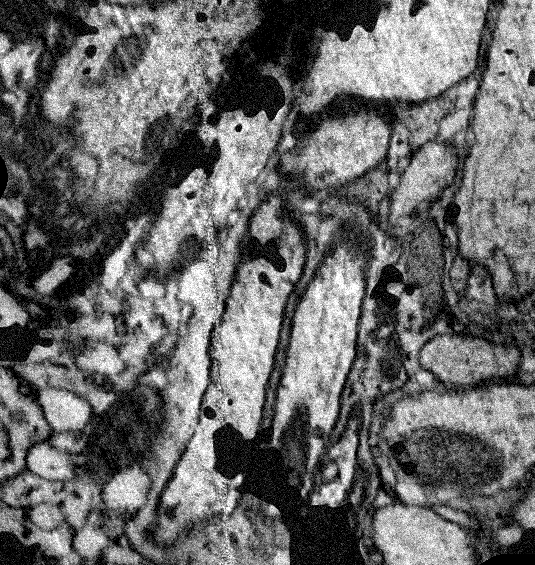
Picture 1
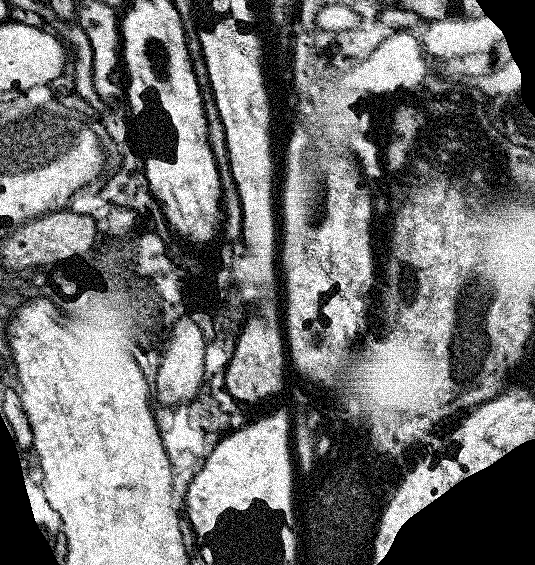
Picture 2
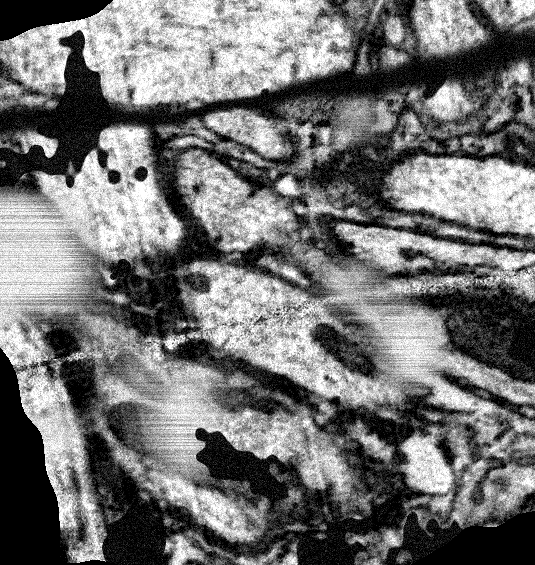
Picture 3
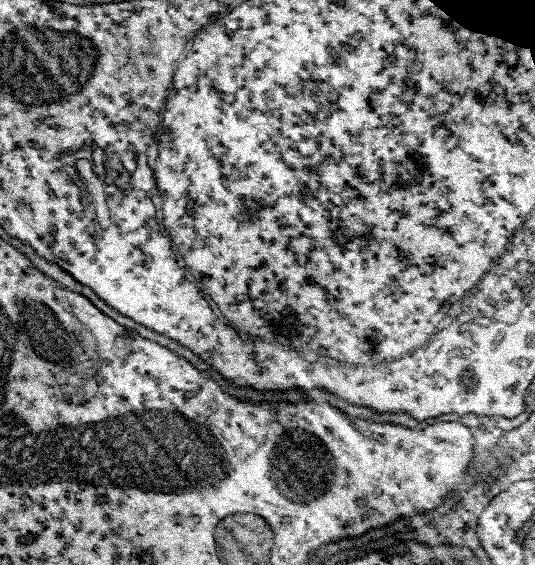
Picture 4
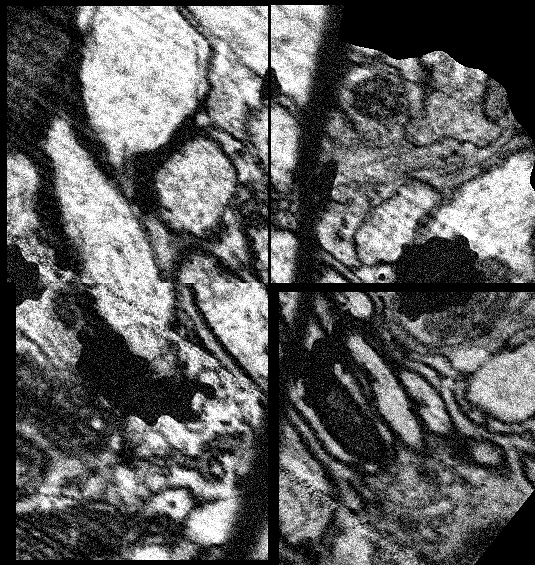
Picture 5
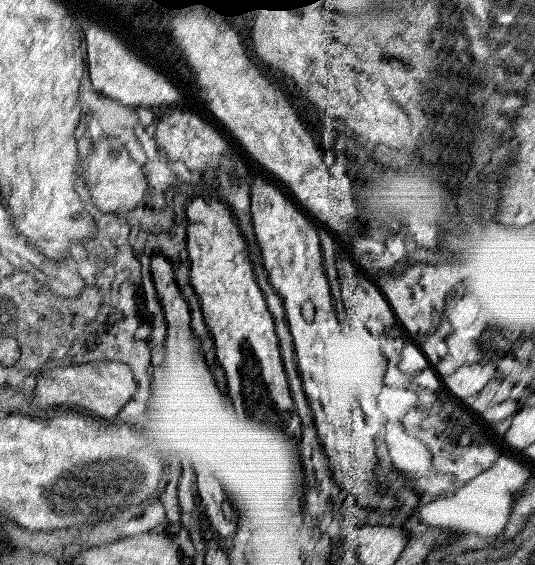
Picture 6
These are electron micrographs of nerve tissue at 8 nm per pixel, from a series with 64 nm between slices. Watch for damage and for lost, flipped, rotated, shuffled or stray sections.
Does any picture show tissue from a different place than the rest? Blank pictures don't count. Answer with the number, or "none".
4

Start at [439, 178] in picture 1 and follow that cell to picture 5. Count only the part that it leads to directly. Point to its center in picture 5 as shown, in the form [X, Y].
[280, 141]

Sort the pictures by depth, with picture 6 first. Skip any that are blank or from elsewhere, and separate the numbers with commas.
6, 5, 1, 2, 3

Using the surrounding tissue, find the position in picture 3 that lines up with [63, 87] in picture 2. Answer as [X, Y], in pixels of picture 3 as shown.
[520, 92]

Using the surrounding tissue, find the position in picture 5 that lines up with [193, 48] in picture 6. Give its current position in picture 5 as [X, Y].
[68, 110]

